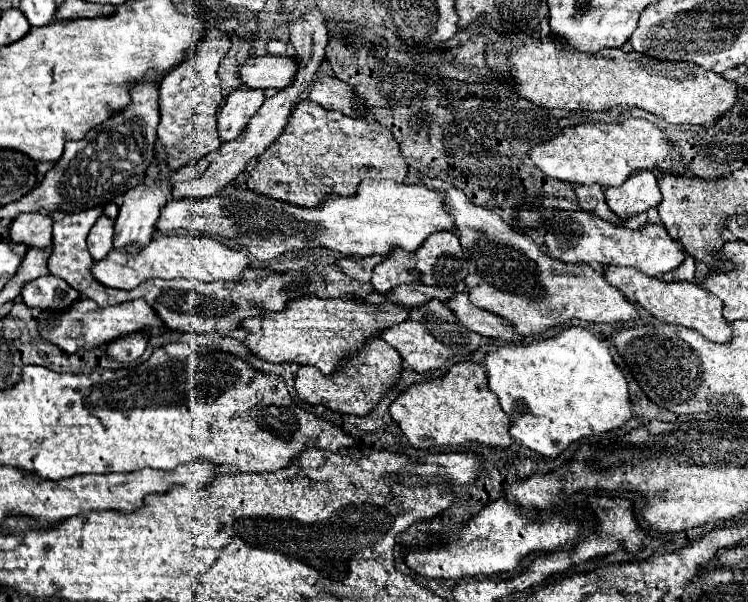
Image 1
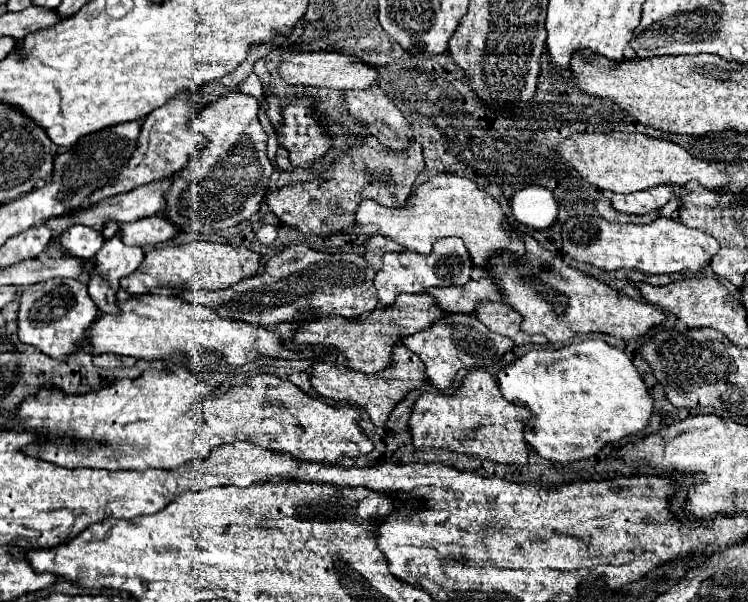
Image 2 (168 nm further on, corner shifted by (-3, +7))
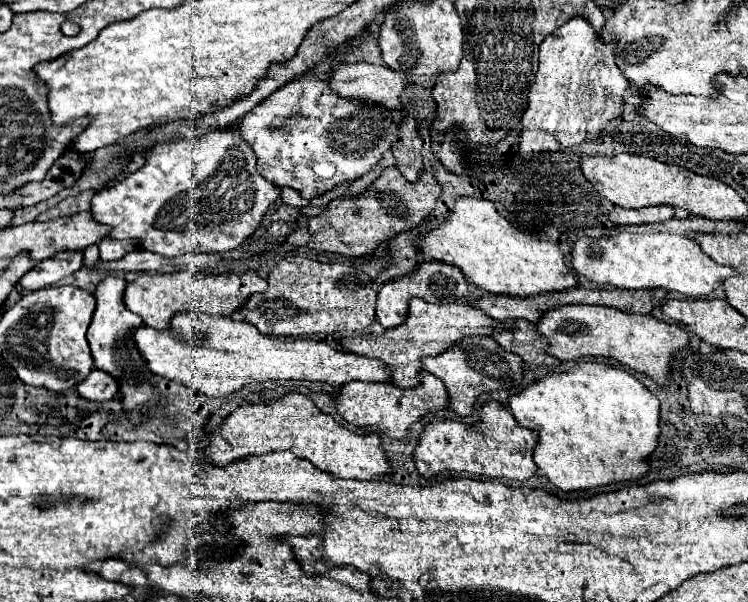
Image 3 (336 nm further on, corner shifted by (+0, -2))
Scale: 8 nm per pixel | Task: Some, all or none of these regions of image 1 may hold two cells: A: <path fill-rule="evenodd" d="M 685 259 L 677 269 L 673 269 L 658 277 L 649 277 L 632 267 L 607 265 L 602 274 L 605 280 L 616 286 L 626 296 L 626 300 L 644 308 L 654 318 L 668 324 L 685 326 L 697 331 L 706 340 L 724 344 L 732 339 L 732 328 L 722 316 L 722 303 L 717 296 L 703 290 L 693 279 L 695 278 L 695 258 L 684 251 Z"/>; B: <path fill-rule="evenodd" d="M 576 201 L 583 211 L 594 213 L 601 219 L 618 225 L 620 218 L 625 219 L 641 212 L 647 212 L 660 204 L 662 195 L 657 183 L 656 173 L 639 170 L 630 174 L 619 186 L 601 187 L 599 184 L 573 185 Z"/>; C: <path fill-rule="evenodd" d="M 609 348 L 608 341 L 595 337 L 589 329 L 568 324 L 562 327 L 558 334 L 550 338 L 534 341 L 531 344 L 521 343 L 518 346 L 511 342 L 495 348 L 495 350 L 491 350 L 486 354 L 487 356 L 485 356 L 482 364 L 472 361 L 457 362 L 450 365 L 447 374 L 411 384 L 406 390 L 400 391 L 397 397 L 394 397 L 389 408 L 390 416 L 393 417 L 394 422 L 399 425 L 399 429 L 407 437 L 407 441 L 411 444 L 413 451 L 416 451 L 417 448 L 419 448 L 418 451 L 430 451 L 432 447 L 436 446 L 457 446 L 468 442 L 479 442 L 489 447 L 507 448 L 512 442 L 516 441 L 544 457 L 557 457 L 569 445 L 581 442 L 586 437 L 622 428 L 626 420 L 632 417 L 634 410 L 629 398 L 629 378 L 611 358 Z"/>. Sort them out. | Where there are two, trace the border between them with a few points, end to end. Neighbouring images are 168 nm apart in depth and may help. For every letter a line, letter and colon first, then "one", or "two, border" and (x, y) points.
A: two, border (658, 277), (667, 281), (692, 282)
B: two, border (604, 187), (603, 200), (620, 217)
C: two, border (483, 363), (487, 386), (496, 396), (498, 404), (508, 418), (508, 434), (514, 440)

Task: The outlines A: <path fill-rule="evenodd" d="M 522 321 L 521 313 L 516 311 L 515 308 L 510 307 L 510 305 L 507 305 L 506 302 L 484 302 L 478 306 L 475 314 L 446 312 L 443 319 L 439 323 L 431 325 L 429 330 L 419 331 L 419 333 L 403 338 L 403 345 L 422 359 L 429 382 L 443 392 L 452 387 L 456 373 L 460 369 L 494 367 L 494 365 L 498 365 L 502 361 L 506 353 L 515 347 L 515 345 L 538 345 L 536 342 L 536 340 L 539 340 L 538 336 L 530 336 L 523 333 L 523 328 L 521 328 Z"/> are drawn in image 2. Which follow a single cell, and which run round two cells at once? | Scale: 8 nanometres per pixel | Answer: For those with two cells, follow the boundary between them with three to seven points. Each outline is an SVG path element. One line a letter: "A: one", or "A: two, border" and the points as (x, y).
A: two, border (475, 314), (491, 330), (507, 336), (515, 344)

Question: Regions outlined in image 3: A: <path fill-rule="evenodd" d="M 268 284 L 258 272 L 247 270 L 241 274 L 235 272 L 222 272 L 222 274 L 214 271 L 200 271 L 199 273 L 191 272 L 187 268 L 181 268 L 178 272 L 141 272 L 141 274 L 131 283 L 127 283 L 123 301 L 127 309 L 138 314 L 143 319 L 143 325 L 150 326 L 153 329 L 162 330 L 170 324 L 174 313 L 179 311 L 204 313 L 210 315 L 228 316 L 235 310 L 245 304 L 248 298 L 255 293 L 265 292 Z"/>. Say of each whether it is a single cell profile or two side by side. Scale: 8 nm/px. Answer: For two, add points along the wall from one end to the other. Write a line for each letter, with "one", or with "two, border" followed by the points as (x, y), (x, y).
A: one

